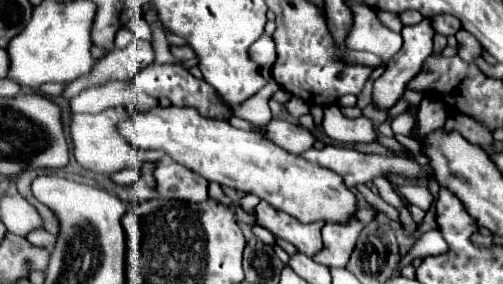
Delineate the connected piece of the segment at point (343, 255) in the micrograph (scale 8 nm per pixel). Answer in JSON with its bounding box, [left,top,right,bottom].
[314,218,362,266]

